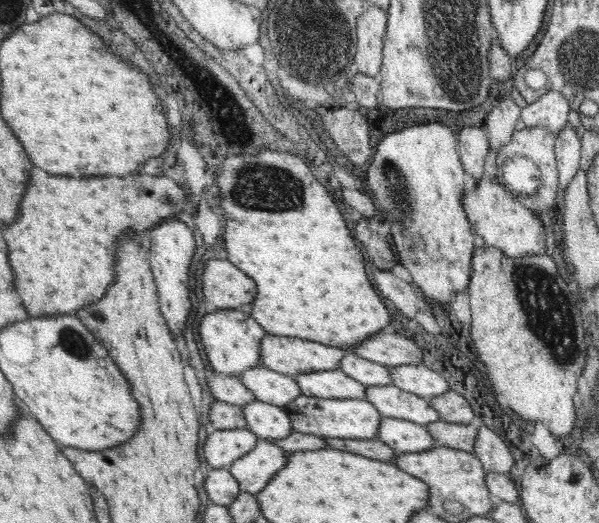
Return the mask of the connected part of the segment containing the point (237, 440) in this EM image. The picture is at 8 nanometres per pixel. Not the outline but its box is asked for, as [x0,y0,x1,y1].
[203,429,259,469]

